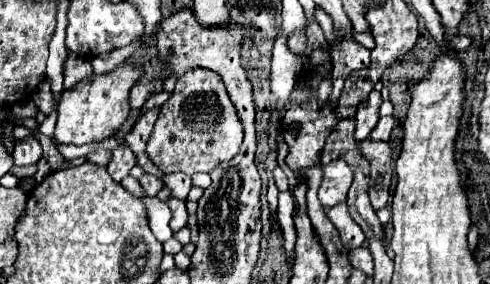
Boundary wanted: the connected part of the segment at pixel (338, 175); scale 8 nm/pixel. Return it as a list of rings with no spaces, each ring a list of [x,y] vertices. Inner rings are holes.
[[[334,160],[334,164],[324,166],[324,180],[320,186],[320,202],[326,208],[332,208],[340,202],[346,202],[346,194],[352,186],[354,174],[344,160]]]

